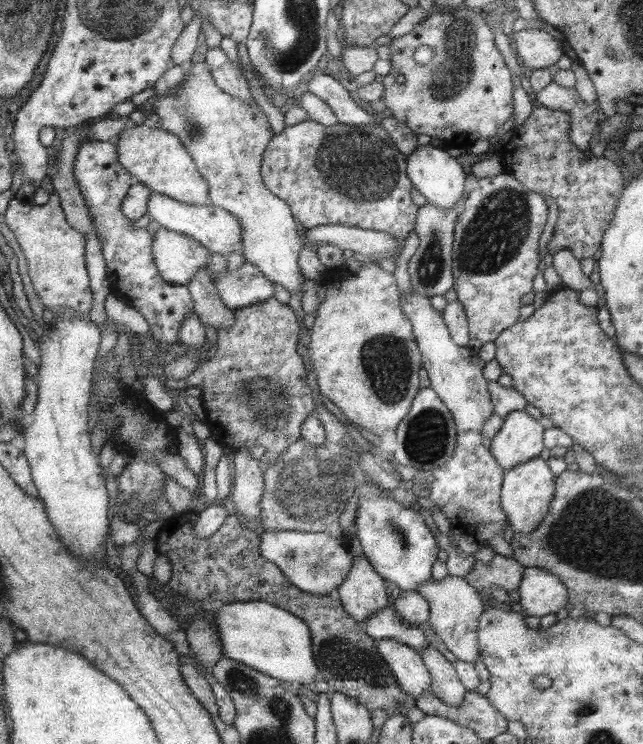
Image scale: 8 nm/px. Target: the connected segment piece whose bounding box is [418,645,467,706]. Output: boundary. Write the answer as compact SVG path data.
M433 647L418 651L422 655L422 662L432 679L431 689L443 704L447 706L459 706L464 701L467 690L464 684L455 676L454 666L451 666L441 653Z

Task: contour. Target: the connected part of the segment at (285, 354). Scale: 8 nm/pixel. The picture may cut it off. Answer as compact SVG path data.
M273 297L265 302L234 310L234 323L228 328L217 330L217 346L213 357L205 360L196 373L181 380L165 379L162 383L169 389L178 389L182 386L201 386L200 401L210 436L221 446L229 447L233 452L241 447L258 447L266 449L260 456L261 469L274 463L286 446L298 440L301 436L302 422L313 410L311 390L305 384L305 366L295 352L297 344L296 316L287 305L277 302Z

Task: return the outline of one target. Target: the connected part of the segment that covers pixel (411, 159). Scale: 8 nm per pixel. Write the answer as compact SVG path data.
M417 146L406 158L406 175L415 189L427 200L427 204L448 209L455 202L463 198L463 168L457 164L455 158L449 156L449 152L443 152L441 148Z

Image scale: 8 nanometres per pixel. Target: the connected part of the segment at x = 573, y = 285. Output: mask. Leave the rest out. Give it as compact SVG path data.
M559 250L553 254L552 268L561 278L564 288L581 291L594 286L590 278L581 272L580 261L569 250Z

